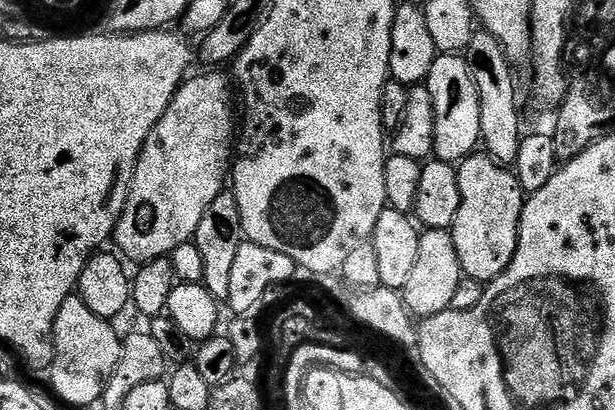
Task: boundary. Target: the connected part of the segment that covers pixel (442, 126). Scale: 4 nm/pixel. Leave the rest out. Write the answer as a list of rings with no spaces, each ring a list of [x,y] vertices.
[[[441,54],[431,66],[427,81],[431,98],[435,102],[435,146],[433,156],[439,160],[460,162],[466,156],[474,155],[481,144],[479,130],[479,90],[471,78],[464,55]]]

